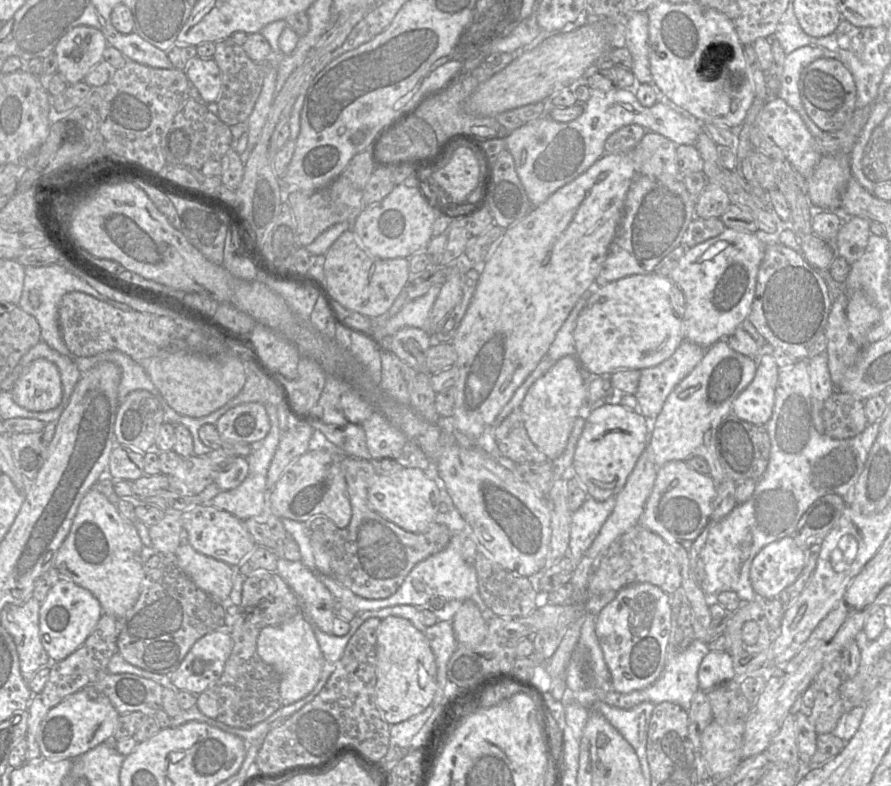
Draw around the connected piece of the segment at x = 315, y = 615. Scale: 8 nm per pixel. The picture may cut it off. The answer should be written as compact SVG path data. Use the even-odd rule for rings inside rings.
M278 558L276 572L300 599L302 614L310 616L322 632L332 634L335 598L327 587L301 561Z

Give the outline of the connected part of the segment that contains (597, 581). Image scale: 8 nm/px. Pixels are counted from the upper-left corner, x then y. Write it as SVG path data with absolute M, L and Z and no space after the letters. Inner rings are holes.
M637 525L620 537L608 548L589 583L589 595L605 591L619 591L636 583L652 584L669 596L682 585L681 567L675 550L657 533Z

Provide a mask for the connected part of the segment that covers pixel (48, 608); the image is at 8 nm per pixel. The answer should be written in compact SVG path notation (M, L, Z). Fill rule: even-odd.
M61 579L51 587L39 610L40 637L51 661L63 660L76 651L93 632L102 614L98 599L73 581Z

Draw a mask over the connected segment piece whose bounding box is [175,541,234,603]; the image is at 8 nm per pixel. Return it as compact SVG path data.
M183 541L175 552L189 578L215 601L229 599L233 588L234 567L196 551Z

